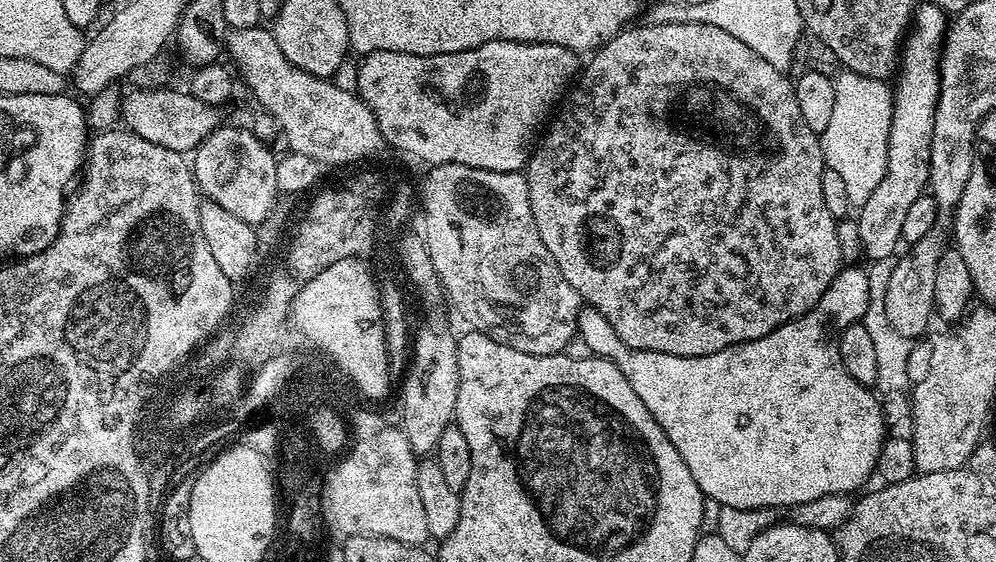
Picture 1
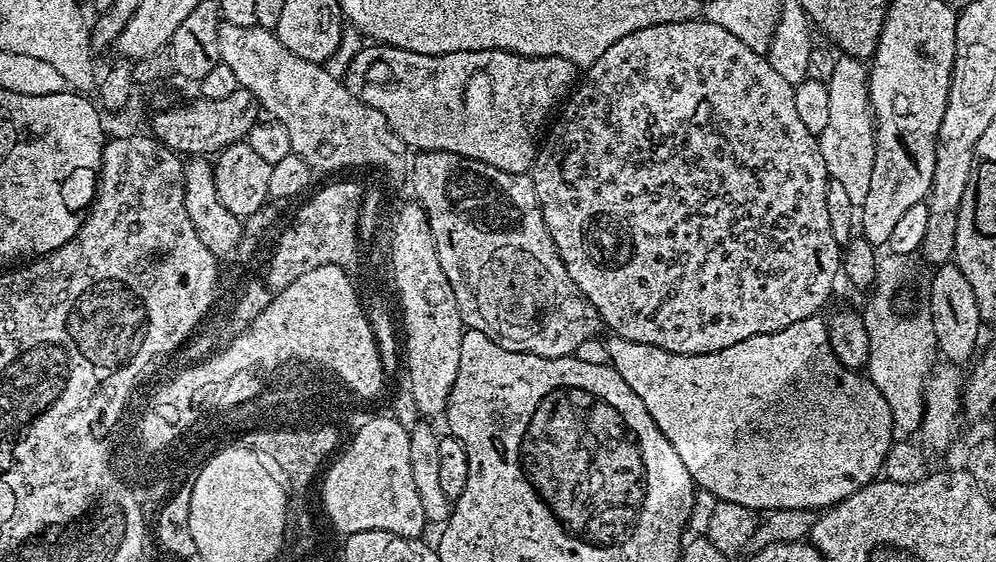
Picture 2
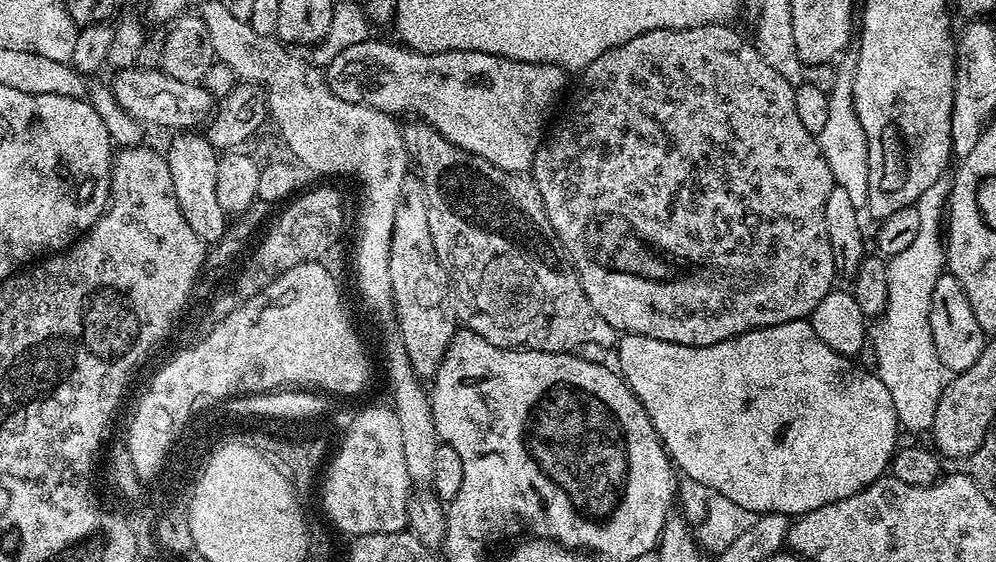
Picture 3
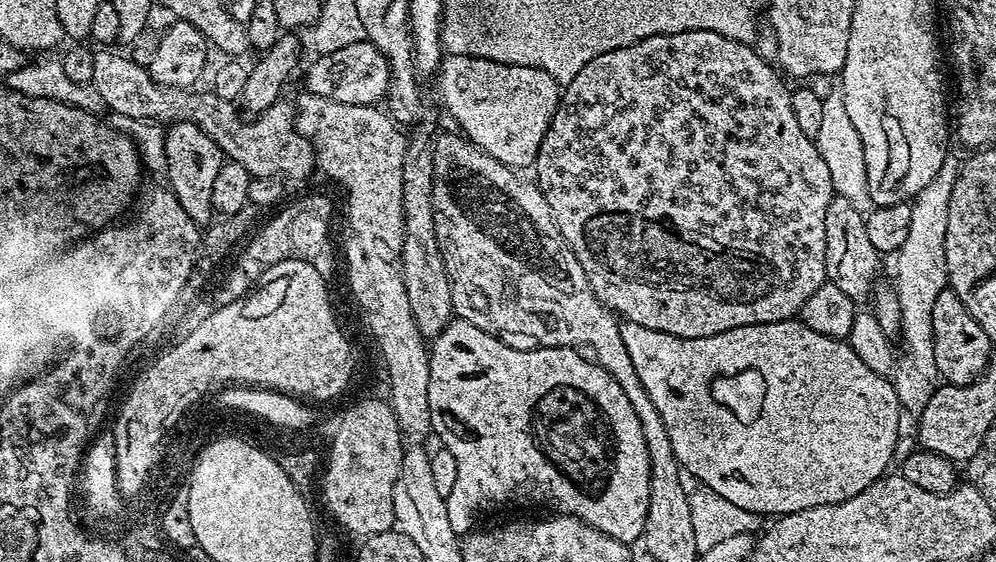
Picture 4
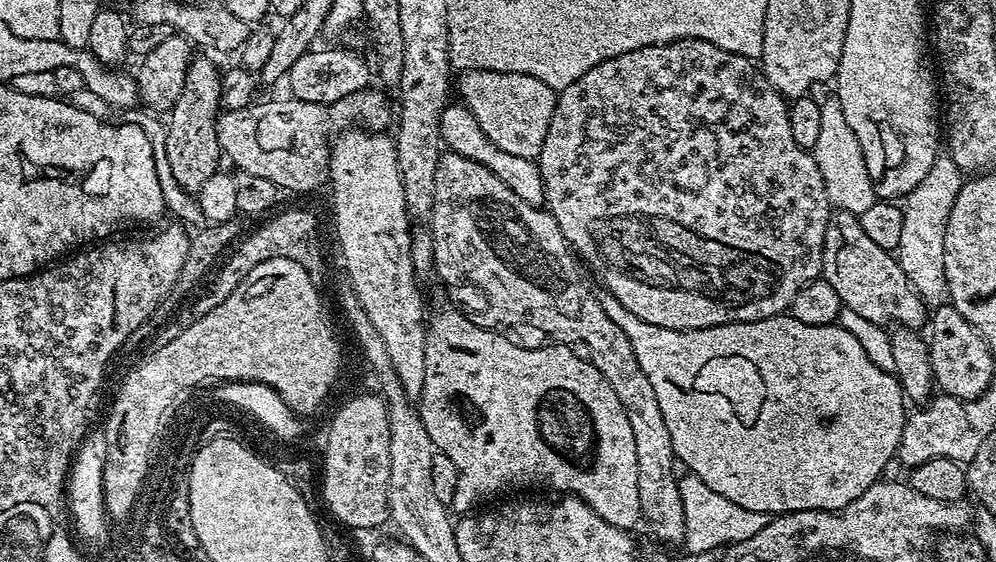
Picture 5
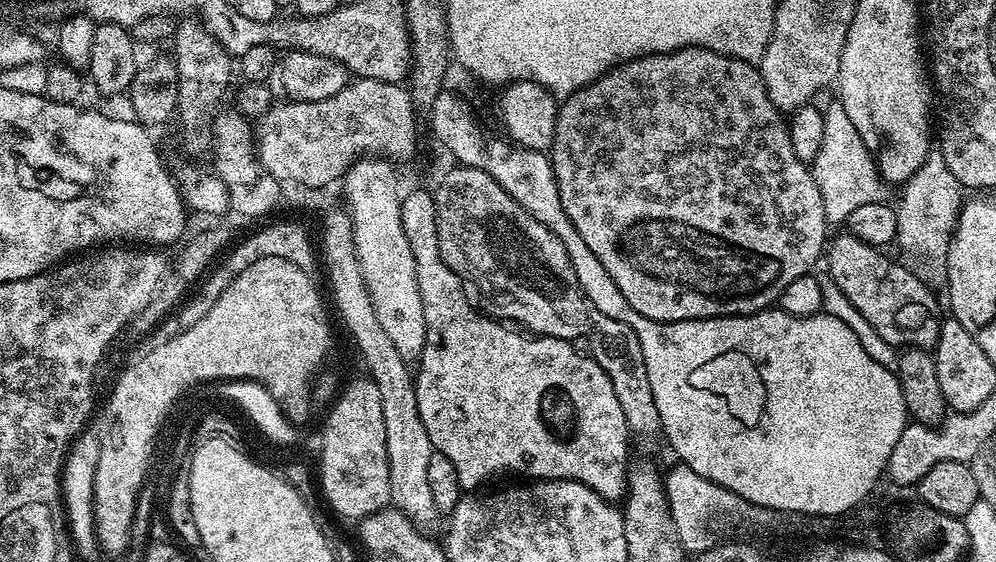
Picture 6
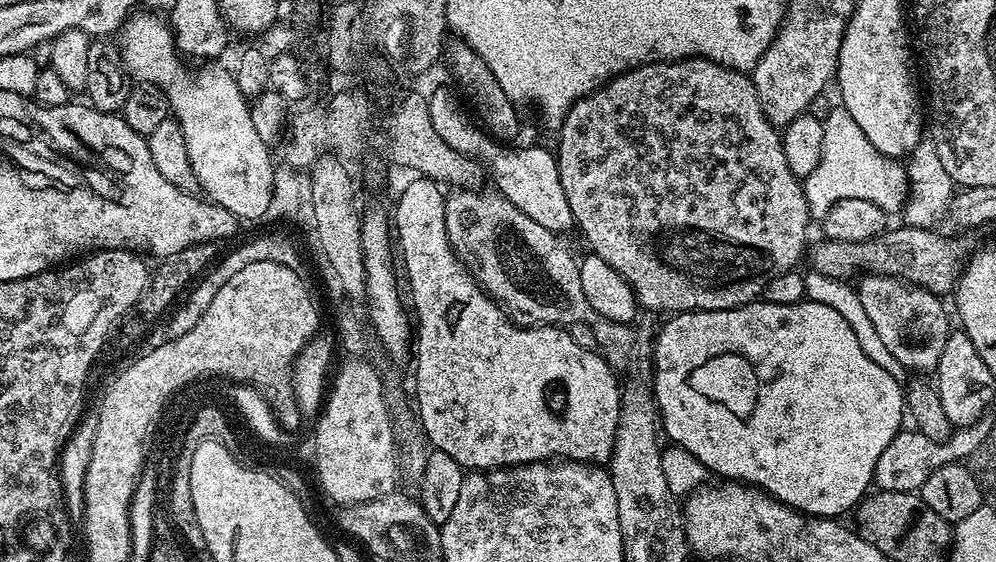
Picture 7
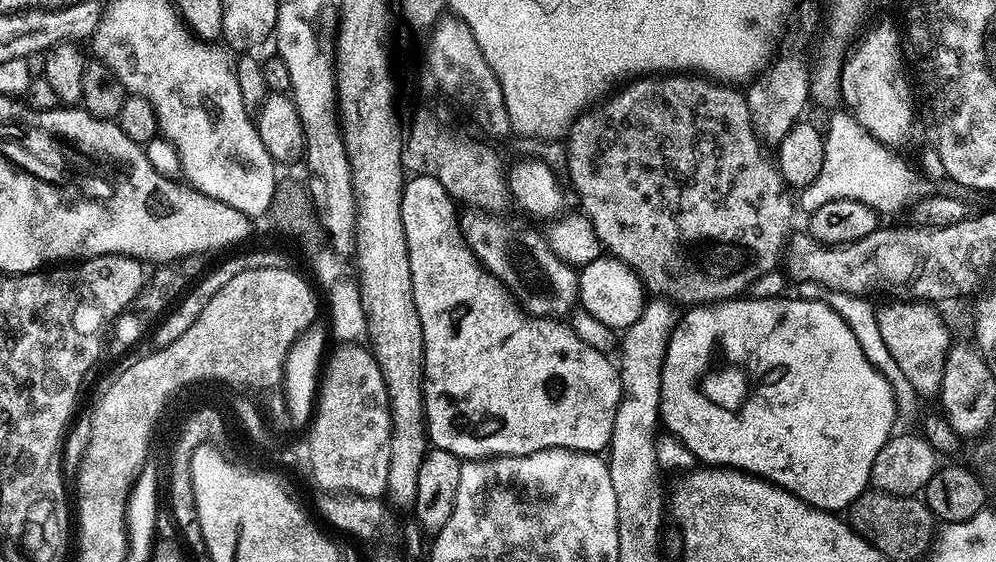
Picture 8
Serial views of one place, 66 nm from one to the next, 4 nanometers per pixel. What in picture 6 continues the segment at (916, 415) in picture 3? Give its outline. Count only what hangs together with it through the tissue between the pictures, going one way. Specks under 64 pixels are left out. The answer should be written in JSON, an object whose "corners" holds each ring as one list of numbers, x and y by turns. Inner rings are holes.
{"corners":[[932,150,922,166,918,166,915,174,904,181,899,192,900,204,895,205,895,243,920,256,924,265,918,268,918,272,925,284,943,285,948,279,948,243,952,241,952,233,956,231,956,219,960,217,960,209,966,200,965,189,958,182,958,178,950,174,946,158,942,158,938,150]]}

